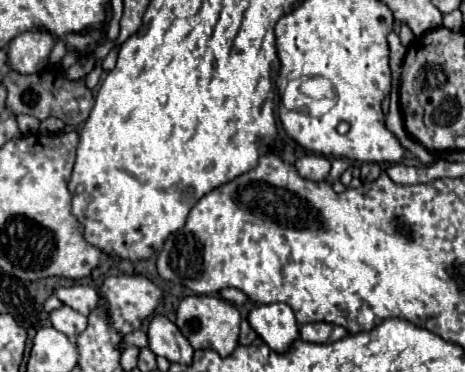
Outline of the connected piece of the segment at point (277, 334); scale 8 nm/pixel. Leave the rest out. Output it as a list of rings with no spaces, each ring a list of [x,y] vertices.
[[[258,304],[248,314],[252,330],[274,350],[284,352],[298,338],[298,322],[288,304]]]

